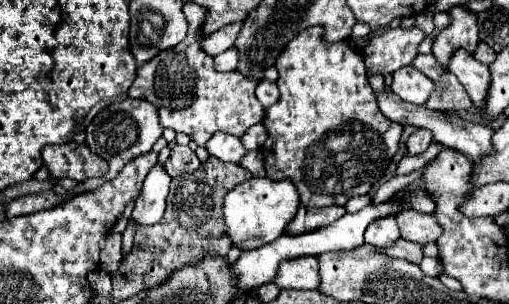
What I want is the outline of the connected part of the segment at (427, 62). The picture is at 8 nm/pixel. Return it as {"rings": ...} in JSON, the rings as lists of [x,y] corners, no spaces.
{"rings":[[[433,53],[429,55],[417,55],[411,63],[415,69],[419,69],[423,75],[427,75],[431,81],[437,81],[441,77],[441,67],[437,67],[437,61],[433,59]]]}

